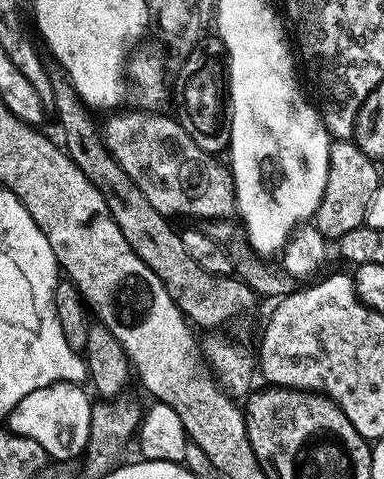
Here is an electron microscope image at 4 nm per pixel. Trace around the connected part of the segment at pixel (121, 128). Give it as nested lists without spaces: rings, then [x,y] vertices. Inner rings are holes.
[[[139,111],[140,113],[124,113],[122,115],[114,116],[103,128],[103,139],[106,142],[106,147],[116,157],[117,163],[121,166],[122,169],[134,181],[136,181],[137,187],[144,193],[145,197],[148,199],[148,203],[152,205],[154,209],[162,216],[169,219],[177,219],[176,217],[196,217],[198,219],[206,219],[205,221],[212,221],[216,218],[219,218],[222,214],[225,214],[225,209],[231,210],[233,208],[233,194],[234,194],[234,179],[231,176],[231,171],[229,166],[222,160],[219,159],[213,152],[204,151],[200,149],[192,137],[188,136],[187,131],[182,127],[181,123],[178,122],[175,118],[164,117],[162,113],[155,113],[152,111]]]

